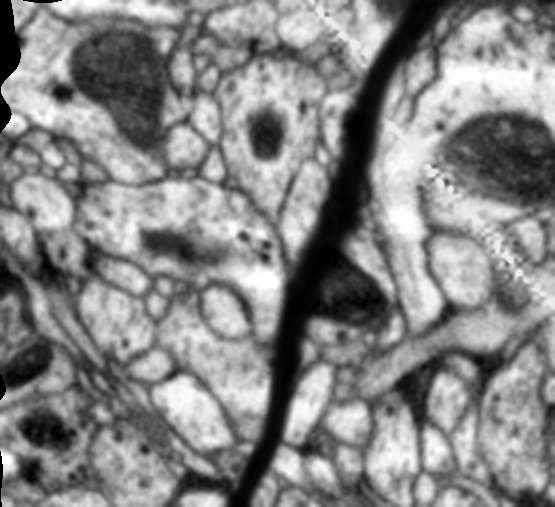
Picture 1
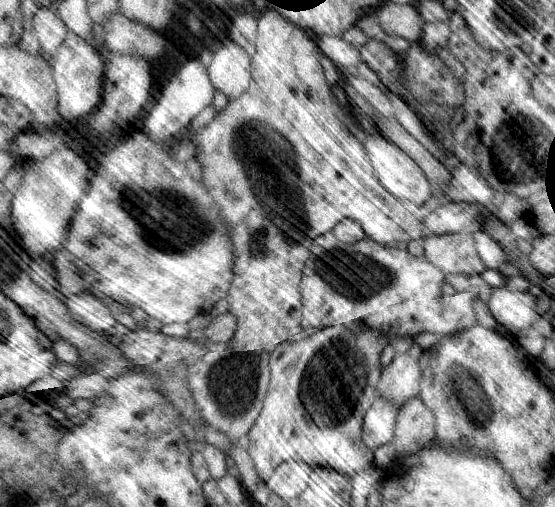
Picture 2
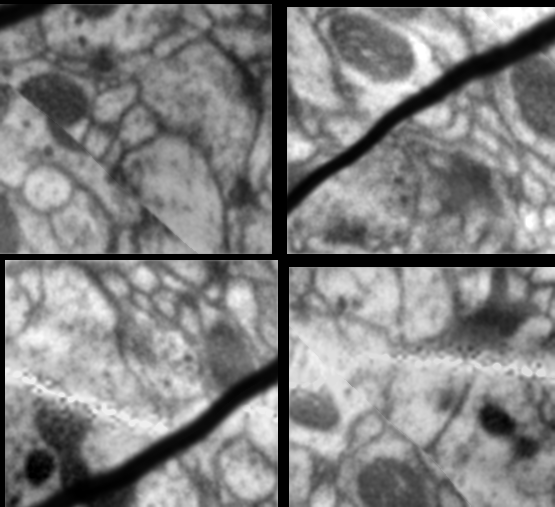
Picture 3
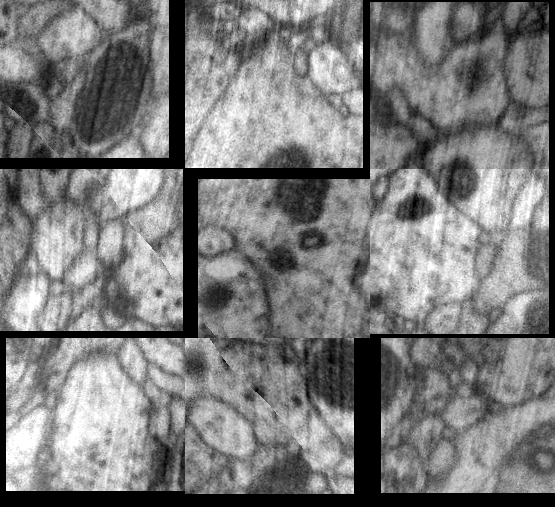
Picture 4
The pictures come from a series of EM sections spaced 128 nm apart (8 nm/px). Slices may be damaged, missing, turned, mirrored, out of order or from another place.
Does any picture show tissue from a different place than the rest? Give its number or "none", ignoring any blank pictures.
none

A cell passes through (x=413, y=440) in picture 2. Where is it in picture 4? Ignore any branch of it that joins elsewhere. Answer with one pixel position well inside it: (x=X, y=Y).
(x=132, y=361)

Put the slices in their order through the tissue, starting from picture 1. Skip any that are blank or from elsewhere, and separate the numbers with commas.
1, 2, 3, 4

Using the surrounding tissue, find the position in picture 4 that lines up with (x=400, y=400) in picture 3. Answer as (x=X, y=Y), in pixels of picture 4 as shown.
(x=503, y=185)

